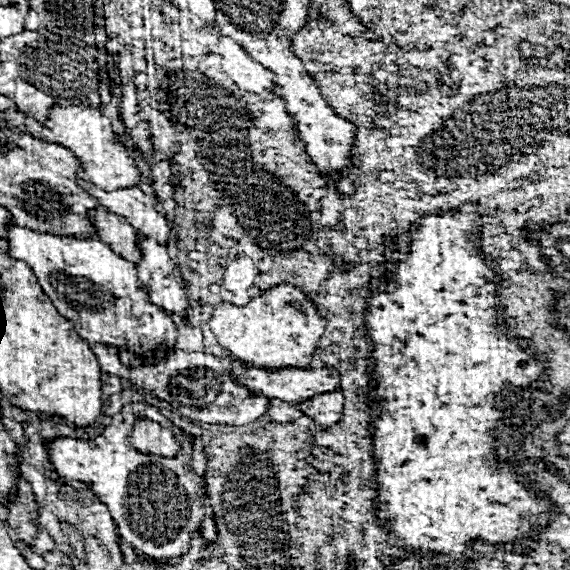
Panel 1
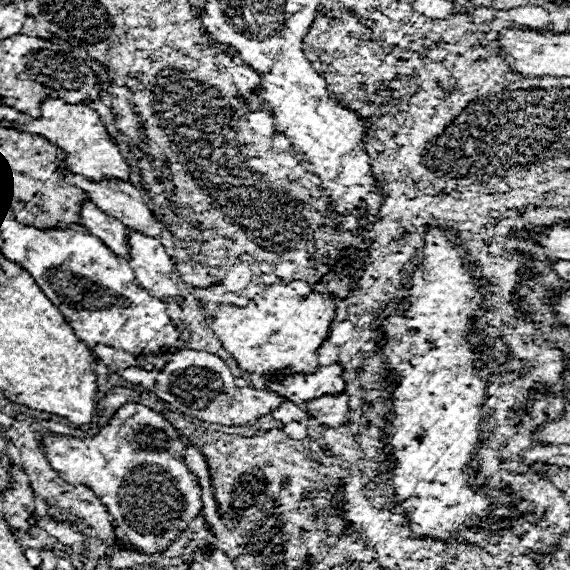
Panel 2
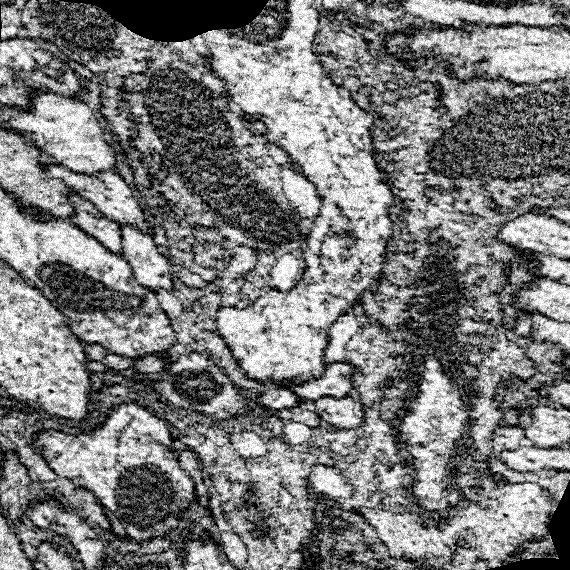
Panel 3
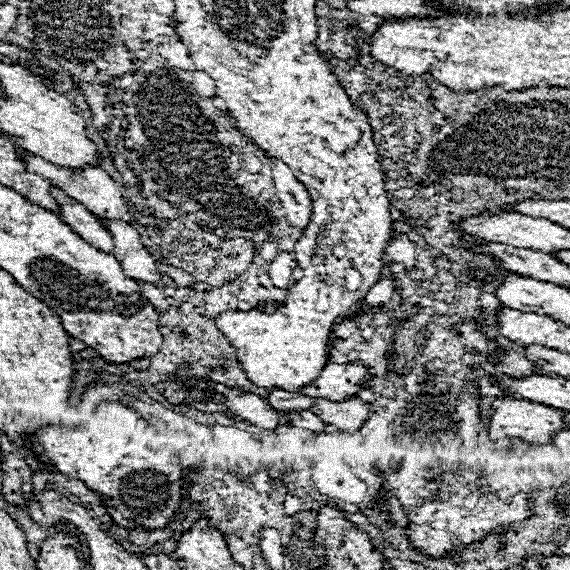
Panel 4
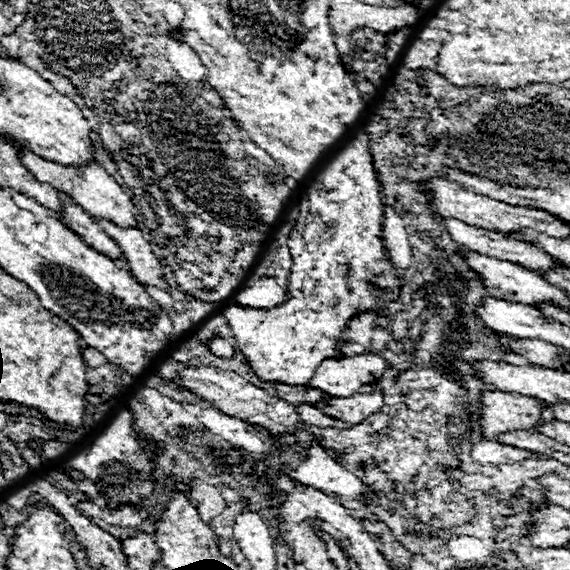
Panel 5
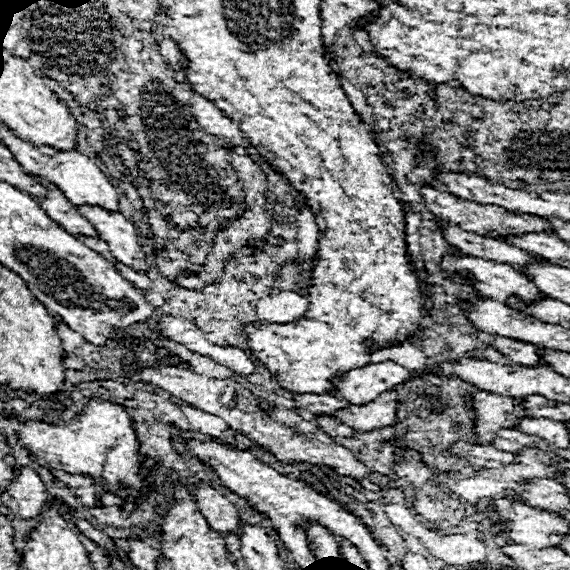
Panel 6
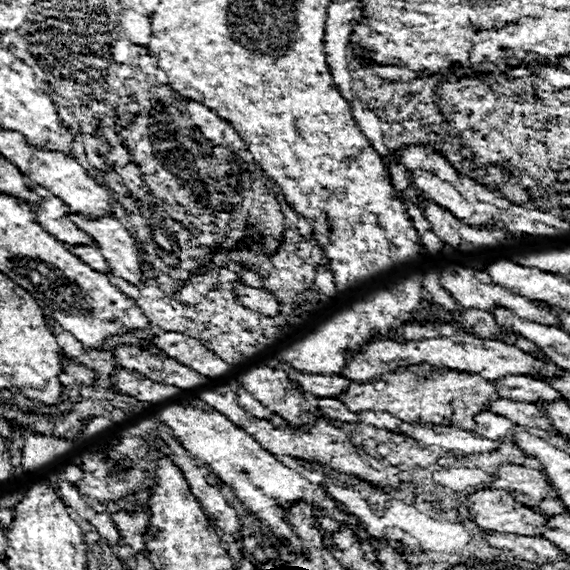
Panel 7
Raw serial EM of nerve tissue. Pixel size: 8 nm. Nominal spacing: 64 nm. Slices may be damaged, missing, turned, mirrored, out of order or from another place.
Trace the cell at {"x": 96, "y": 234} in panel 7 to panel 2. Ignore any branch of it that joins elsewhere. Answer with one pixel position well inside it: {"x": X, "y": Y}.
{"x": 154, "y": 271}

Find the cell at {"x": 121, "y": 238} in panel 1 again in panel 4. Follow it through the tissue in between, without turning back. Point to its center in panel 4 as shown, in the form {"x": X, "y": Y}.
{"x": 87, "y": 224}

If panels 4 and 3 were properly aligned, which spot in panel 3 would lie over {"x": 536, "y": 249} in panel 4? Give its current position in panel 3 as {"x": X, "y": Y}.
{"x": 542, "y": 250}

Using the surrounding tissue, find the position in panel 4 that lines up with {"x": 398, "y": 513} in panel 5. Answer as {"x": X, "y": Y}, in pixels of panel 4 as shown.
{"x": 410, "y": 520}

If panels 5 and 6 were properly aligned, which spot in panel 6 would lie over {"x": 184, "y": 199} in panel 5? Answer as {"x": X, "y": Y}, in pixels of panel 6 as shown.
{"x": 176, "y": 192}

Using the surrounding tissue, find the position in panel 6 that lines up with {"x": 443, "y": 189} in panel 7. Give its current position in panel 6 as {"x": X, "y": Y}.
{"x": 434, "y": 167}

